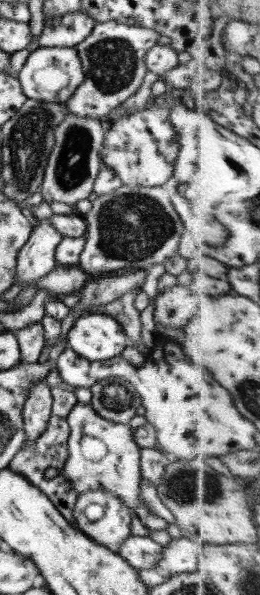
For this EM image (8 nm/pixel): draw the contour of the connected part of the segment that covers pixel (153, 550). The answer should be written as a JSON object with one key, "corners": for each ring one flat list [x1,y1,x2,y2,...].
{"corners":[[130,535,116,546,116,553,128,562,130,567,138,571,138,569,154,567,162,557,163,546,158,545,148,536]]}

